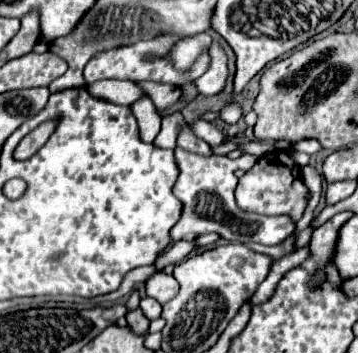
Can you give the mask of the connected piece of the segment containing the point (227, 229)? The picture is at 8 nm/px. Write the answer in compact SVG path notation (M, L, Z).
M181 147L175 149L177 165L179 165L179 179L175 185L175 195L183 203L183 215L179 223L173 229L173 239L181 241L185 237L193 235L205 235L205 233L219 233L227 241L235 243L261 243L261 245L279 245L285 241L293 231L295 223L289 221L289 217L263 217L257 213L245 213L235 203L235 187L237 177L235 169L251 169L257 157L245 155L245 159L229 159L219 155L195 155L191 151L185 151Z

